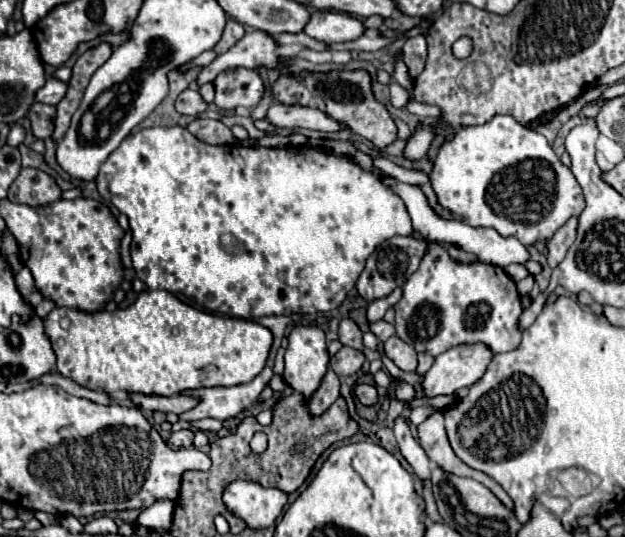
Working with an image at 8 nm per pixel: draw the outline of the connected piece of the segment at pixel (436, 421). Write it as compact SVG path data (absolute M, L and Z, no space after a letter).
M439 411L431 413L417 427L417 435L419 435L419 445L423 447L423 451L435 465L439 465L441 469L447 469L449 473L455 473L459 477L471 477L471 479L483 483L487 489L491 489L497 495L497 499L507 509L513 509L511 497L503 491L503 487L497 481L493 481L485 473L479 473L477 469L471 469L469 465L463 465L463 461L459 461L459 457L455 457L455 453L451 453L451 445L447 441L447 433L443 427L443 415Z

